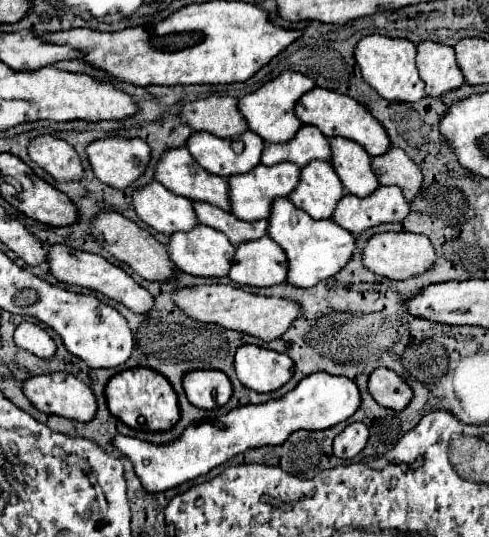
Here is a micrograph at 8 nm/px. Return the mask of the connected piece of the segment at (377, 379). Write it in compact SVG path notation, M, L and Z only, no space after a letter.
M383 367L375 369L369 375L369 393L379 405L395 411L405 409L411 397L411 389L401 381L401 377L397 377L397 373L393 373L391 369Z

